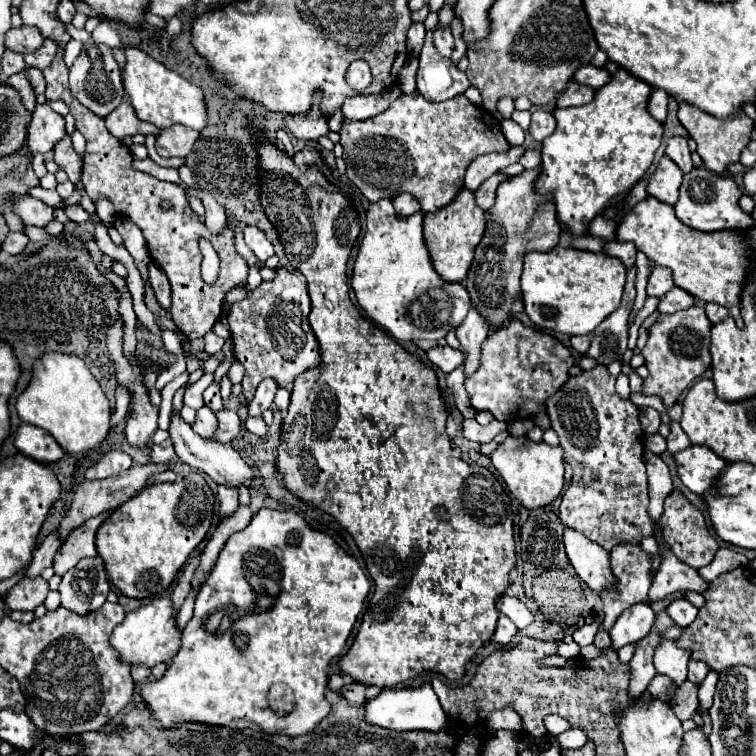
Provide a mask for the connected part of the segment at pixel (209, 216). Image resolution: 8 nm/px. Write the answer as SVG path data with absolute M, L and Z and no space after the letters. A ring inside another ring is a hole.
M200 190L198 200L202 202L202 206L204 206L204 210L206 210L206 214L204 214L206 222L204 222L204 224L208 226L208 230L210 230L212 234L220 234L222 228L226 228L224 208L214 200L212 194L208 194L208 192L204 192L204 190Z

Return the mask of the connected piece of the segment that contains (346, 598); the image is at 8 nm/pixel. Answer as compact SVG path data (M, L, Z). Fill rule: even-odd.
M262 508L254 518L252 522L238 534L234 534L224 552L220 552L218 556L218 562L214 564L214 570L208 578L208 582L202 586L200 594L196 596L196 608L194 608L194 616L192 620L186 624L184 632L182 632L182 648L180 652L174 656L172 664L168 666L168 670L164 672L164 676L160 680L154 680L154 682L146 682L142 688L140 688L140 696L144 700L144 704L148 706L148 710L152 712L154 720L160 722L160 728L166 728L166 730L176 730L176 728L184 728L186 724L190 722L198 722L198 724L208 724L208 726L224 726L224 728L230 728L230 730L244 730L244 728L250 728L254 732L266 732L266 734L286 734L286 736L300 736L300 734L308 734L312 732L312 728L316 728L316 724L320 720L324 720L330 712L330 704L328 700L324 698L326 694L326 686L328 686L328 664L334 656L342 654L344 646L346 646L346 640L350 636L350 630L364 606L364 600L370 592L370 580L366 578L366 574L362 572L360 564L348 556L328 534L324 532L318 532L318 530L312 530L298 514L294 512L288 512L288 510L270 510L270 508ZM214 614L220 614L220 622L216 626L216 630L208 630L208 620L210 616ZM278 682L284 682L292 688L294 692L294 708L290 714L286 716L278 716L270 706L268 706L268 690L272 684L278 684Z

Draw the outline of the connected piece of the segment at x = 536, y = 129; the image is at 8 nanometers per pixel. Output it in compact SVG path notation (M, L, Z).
M536 110L532 114L532 122L530 122L530 136L536 140L536 142L542 142L546 136L550 136L556 128L556 120L552 118L550 112L544 112L544 110Z

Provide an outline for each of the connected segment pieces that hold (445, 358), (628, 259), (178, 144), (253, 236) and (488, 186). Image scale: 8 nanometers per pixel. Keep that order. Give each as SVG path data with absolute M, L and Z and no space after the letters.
M436 346L436 348L432 348L432 350L426 352L426 358L428 358L434 366L438 366L444 374L450 374L450 372L452 372L454 368L458 368L458 366L462 364L462 360L464 360L462 352L450 348L450 346Z
M608 242L604 246L604 254L610 254L610 256L616 256L618 260L622 260L622 264L626 264L626 270L632 268L634 264L634 258L636 258L636 248L632 242Z
M178 124L160 132L160 136L156 138L156 150L164 158L188 156L194 150L194 144L198 138L200 138L200 132Z
M246 226L244 228L244 240L248 244L248 248L256 254L256 258L260 262L266 262L274 250L272 250L272 242L266 238L266 234L262 230L258 230L256 226Z
M494 174L494 176L490 176L476 192L474 192L474 196L476 196L476 204L480 206L480 208L484 208L484 210L488 210L488 208L492 208L492 204L494 204L494 198L496 198L496 188L498 188L498 184L502 182L502 180L506 180L508 176L502 176L502 174Z

